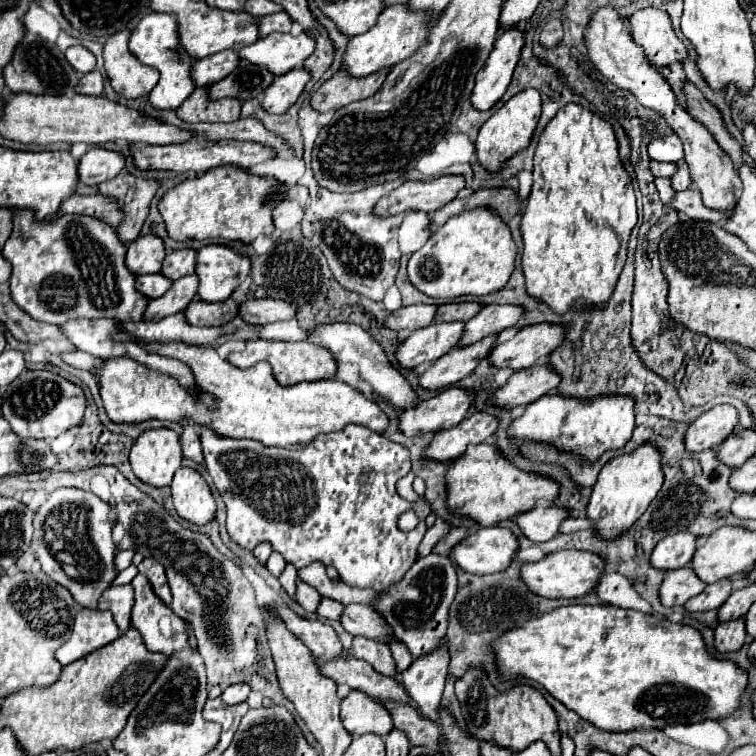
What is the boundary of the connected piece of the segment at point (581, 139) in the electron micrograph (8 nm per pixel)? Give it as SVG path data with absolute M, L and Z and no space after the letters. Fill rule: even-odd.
M565 105L539 137L533 167L533 189L521 219L521 267L527 295L549 305L549 309L559 315L567 313L569 309L603 309L611 299L617 279L623 271L627 243L635 223L635 193L631 177L621 165L613 127L581 105Z

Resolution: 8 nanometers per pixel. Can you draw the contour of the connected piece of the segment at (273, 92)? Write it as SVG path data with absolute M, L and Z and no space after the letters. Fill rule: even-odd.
M293 69L273 79L273 83L263 91L261 107L267 113L285 113L297 101L307 81L309 73L305 69Z

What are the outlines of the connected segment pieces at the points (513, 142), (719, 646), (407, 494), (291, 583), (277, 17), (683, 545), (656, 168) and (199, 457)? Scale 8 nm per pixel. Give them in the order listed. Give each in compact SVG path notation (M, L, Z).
M525 89L521 93L517 93L515 97L511 97L499 111L495 111L481 127L477 141L475 141L475 151L477 151L477 163L487 169L489 173L497 173L505 167L505 163L517 155L519 151L527 149L537 121L541 115L541 95L535 89Z
M743 619L737 621L729 621L725 625L717 625L715 629L715 651L719 653L731 653L731 651L739 651L747 641L747 633L745 633L745 625Z
M407 473L405 477L401 477L399 481L397 481L397 493L401 495L401 497L405 497L405 499L419 499L417 495L415 495L415 491L413 491L413 487L411 487L411 483L413 483L413 479L415 479L415 475L413 473Z
M291 565L285 567L283 575L279 577L279 583L283 585L283 589L287 591L287 595L295 601L295 591L297 591L297 569L293 569Z
M279 11L279 13L271 13L271 15L265 15L261 19L257 19L257 27L259 27L259 33L265 37L273 31L289 31L291 29L291 17L285 13L285 11Z
M675 533L661 539L649 557L651 567L663 571L687 567L695 553L695 541L697 537L693 537L691 533Z
M649 161L649 169L653 173L653 177L671 177L675 163L659 163L659 161Z
M183 425L185 431L181 435L181 447L183 447L183 455L189 457L191 461L195 461L197 465L203 465L203 451L201 451L201 443L199 437L195 435L195 427L193 425Z

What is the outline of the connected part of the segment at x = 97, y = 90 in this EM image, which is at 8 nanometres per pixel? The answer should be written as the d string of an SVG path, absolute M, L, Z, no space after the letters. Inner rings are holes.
M91 71L81 77L77 91L83 95L101 95L103 93L103 77L99 71Z

